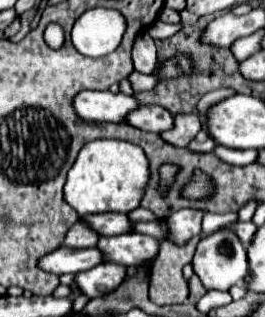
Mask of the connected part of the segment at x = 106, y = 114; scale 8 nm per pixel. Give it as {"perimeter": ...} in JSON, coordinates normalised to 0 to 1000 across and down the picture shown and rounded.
{"perimeter":[[[302,287],[272,319],[287,363],[317,382],[423,382],[460,388],[475,356],[513,344],[521,325],[506,306],[415,287]]]}

